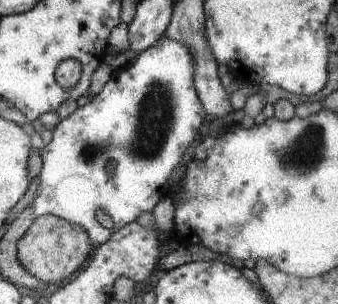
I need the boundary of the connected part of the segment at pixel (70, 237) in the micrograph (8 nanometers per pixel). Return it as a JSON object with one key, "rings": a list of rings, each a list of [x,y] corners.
{"rings":[[[54,215],[36,217],[24,236],[17,242],[18,262],[34,278],[46,284],[63,284],[82,268],[92,253],[92,242],[82,226],[72,224]]]}

